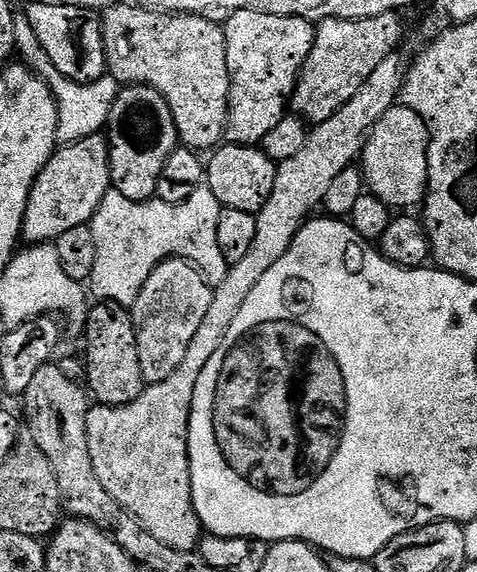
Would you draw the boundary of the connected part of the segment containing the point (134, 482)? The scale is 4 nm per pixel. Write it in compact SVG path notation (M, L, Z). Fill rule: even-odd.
M403 50L390 53L390 57L370 73L366 85L362 85L362 89L358 89L358 93L354 93L330 121L317 123L309 130L300 152L277 166L270 201L266 201L255 214L258 233L254 242L246 257L231 264L226 277L215 284L210 310L197 335L190 341L182 365L178 365L166 381L145 386L144 392L130 401L130 405L96 405L89 410L88 444L98 481L102 481L106 493L110 493L110 497L114 497L114 501L128 510L146 530L154 533L158 541L166 541L166 545L183 551L195 551L200 546L202 528L192 500L188 426L194 389L198 389L202 369L206 369L210 357L214 357L218 345L222 345L222 337L226 337L230 325L234 325L234 317L238 317L238 309L242 309L246 297L254 293L263 275L286 254L286 249L290 249L300 228L315 212L312 210L323 204L334 177L361 158L365 136L382 113L397 106L400 86L409 66L409 56L404 56Z

